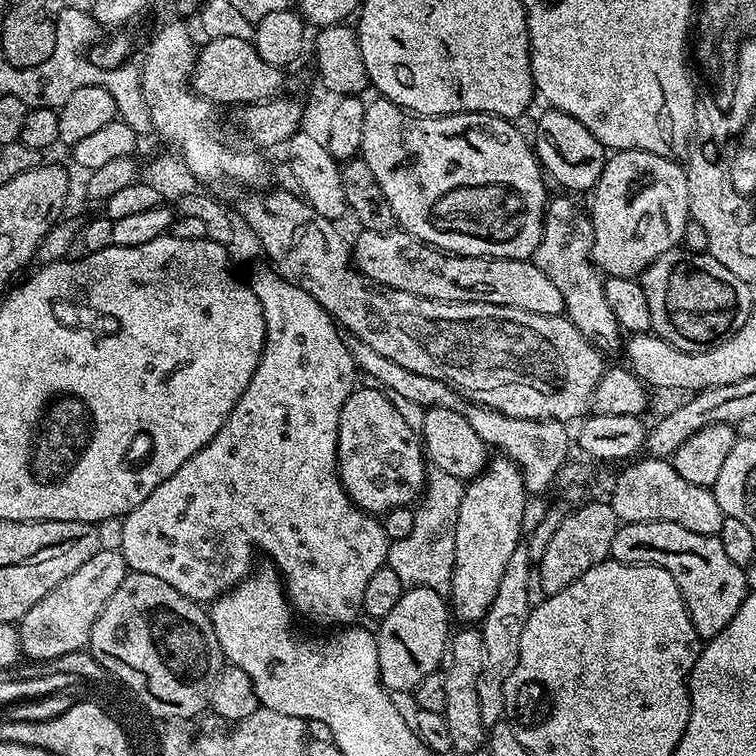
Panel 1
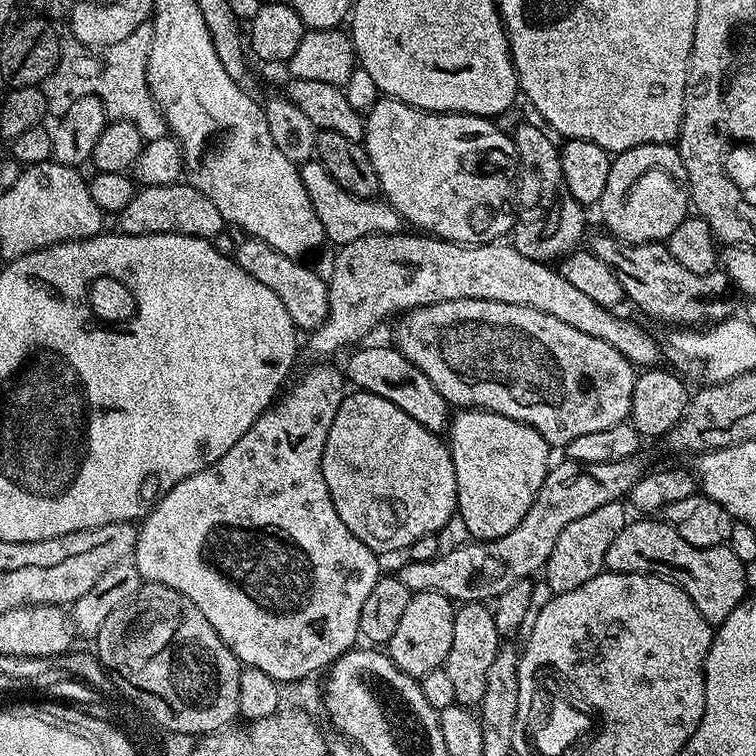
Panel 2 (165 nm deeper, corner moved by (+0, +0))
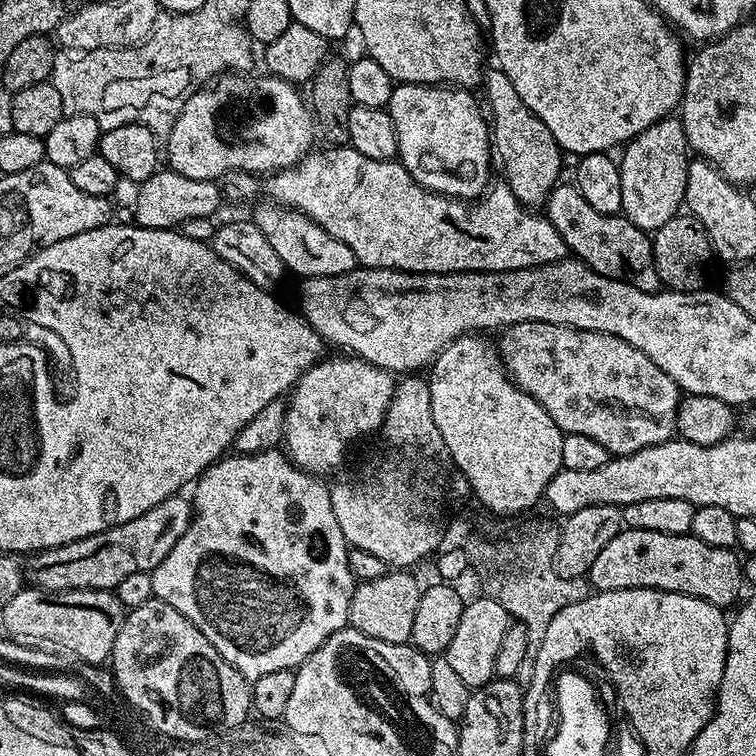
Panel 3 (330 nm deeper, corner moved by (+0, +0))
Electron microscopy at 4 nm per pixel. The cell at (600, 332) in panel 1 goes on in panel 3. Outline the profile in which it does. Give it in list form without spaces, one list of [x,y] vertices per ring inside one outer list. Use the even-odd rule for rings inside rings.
[[[499,70],[489,71],[483,77],[482,89],[488,99],[487,111],[490,113],[490,139],[497,161],[504,163],[503,183],[510,186],[514,198],[529,210],[540,210],[548,203],[548,195],[561,183],[560,171],[564,168],[565,157],[562,155],[560,143],[550,134],[546,122],[538,118],[518,98],[518,90],[514,90],[514,82],[506,78]]]

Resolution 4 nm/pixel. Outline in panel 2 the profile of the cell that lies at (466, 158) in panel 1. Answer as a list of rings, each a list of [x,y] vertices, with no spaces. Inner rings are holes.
[[[382,98],[366,113],[362,143],[366,154],[370,154],[370,162],[374,162],[374,170],[378,170],[378,182],[383,199],[392,205],[392,209],[400,215],[401,221],[408,223],[409,220],[413,224],[409,224],[413,229],[438,236],[441,240],[452,240],[455,244],[491,244],[503,241],[511,233],[516,195],[516,147],[511,135],[507,131],[504,133],[496,124],[499,123],[483,116],[465,116],[455,112],[424,112],[406,102],[391,98]]]

